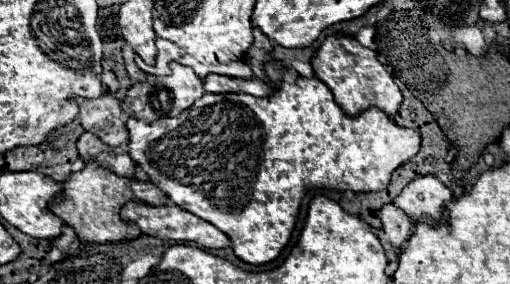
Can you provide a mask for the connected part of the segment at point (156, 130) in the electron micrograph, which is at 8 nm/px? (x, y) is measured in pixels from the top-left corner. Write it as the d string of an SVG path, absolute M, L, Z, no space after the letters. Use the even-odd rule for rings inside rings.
M302 76L294 84L282 82L280 88L276 90L276 94L266 96L266 98L256 98L256 96L248 96L248 94L228 94L228 96L204 94L200 100L194 102L194 106L184 110L184 114L180 114L180 118L160 118L152 124L140 122L138 118L128 118L126 128L128 128L128 136L130 136L128 138L128 154L148 174L150 182L154 186L158 186L172 200L172 204L196 214L204 222L210 222L212 226L222 230L232 240L232 250L234 250L236 258L240 258L246 264L252 264L252 266L268 264L280 256L282 248L288 244L288 240L292 236L292 230L294 230L294 224L298 218L298 208L300 208L300 202L302 202L306 190L310 190L310 188L326 188L326 190L338 190L338 192L346 192L346 190L378 192L378 190L384 190L390 184L392 172L398 166L406 164L410 158L414 158L418 154L418 148L420 148L420 134L416 134L416 130L402 130L402 126L398 126L392 118L388 118L382 110L376 110L376 108L364 110L360 116L350 118L338 108L330 88L322 80L302 78Z

